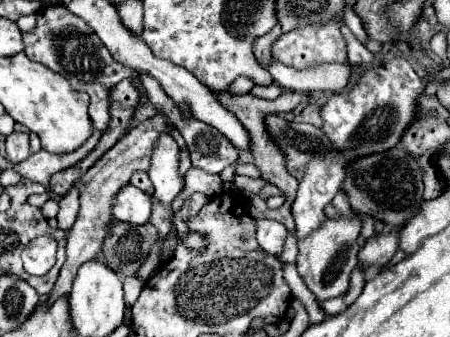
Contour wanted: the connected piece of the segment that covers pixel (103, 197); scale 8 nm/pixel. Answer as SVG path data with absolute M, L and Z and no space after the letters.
M157 111L151 119L135 125L127 135L123 135L81 179L79 179L79 213L77 213L77 219L73 223L73 227L67 231L65 239L67 239L67 247L65 247L65 263L61 267L61 273L55 281L55 287L53 291L49 293L47 297L47 305L51 305L55 299L59 297L67 297L71 293L71 285L73 285L73 279L77 275L77 269L87 263L87 261L95 261L95 259L101 259L101 245L103 245L103 239L109 235L109 227L113 223L113 211L111 211L111 205L113 205L113 197L119 193L119 189L123 189L131 175L137 173L137 171L149 171L151 167L151 153L159 141L159 137L163 133L169 133L171 135L171 129L173 129L173 123L169 123L171 119Z

